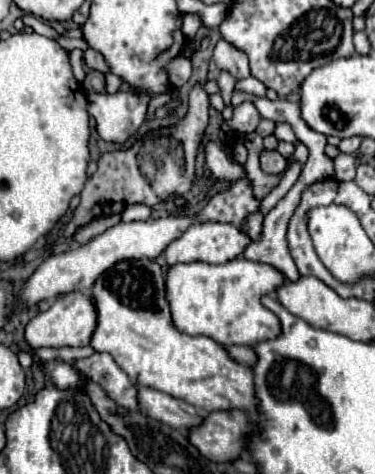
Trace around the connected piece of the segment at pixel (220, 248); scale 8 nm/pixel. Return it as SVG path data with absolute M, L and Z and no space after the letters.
M197 222L189 226L177 240L173 240L165 248L165 260L169 266L181 264L181 262L207 262L207 264L223 264L233 258L237 258L245 246L249 244L249 238L235 226L235 224L223 224L223 222Z

